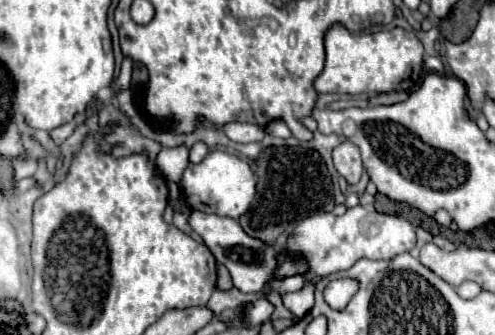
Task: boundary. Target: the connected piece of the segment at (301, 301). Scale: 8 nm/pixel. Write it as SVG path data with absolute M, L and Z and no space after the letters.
M305 279L305 285L303 285L301 291L281 295L283 305L285 305L297 319L301 319L301 317L307 315L307 313L311 311L311 307L313 307L313 291L315 291L315 285L313 285L309 279Z

